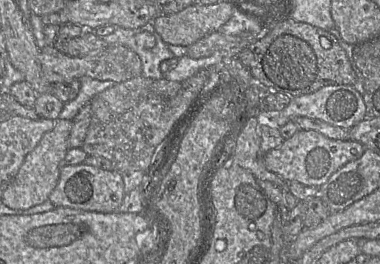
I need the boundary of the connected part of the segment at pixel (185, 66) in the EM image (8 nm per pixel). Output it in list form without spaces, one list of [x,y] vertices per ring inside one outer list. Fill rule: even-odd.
[[[168,44],[168,48],[179,60],[173,70],[163,74],[163,78],[167,80],[182,82],[201,69],[206,69],[214,65],[222,66],[223,55],[221,52],[215,52],[204,58],[193,59],[187,55],[188,47]]]

